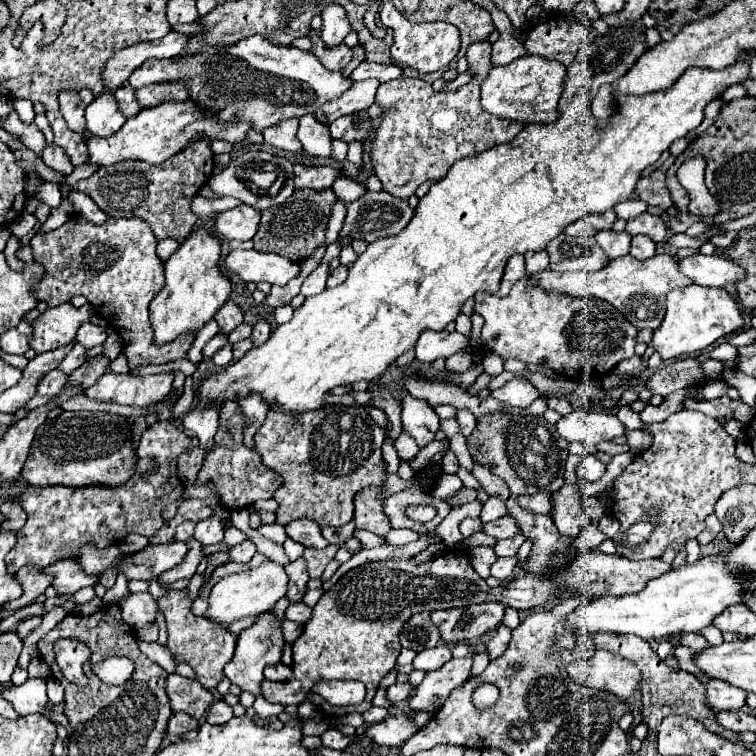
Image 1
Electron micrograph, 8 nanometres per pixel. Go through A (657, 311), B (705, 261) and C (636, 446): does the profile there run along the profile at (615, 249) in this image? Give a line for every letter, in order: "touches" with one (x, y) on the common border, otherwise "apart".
A: touches (619, 256)
B: apart
C: apart

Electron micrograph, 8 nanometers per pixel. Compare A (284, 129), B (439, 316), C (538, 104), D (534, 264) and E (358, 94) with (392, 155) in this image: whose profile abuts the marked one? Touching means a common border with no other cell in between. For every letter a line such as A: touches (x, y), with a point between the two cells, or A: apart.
A: apart
B: touches (478, 152)
C: touches (487, 110)
D: apart
E: touches (376, 93)

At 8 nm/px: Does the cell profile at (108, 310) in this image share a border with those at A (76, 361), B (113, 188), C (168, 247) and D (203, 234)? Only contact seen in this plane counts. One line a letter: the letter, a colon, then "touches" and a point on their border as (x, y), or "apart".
A: apart
B: touches (141, 219)
C: touches (157, 252)
D: touches (149, 315)

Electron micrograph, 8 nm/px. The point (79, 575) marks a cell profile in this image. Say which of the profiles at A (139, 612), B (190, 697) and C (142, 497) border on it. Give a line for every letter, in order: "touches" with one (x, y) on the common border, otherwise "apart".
A: apart
B: apart
C: touches (56, 561)

